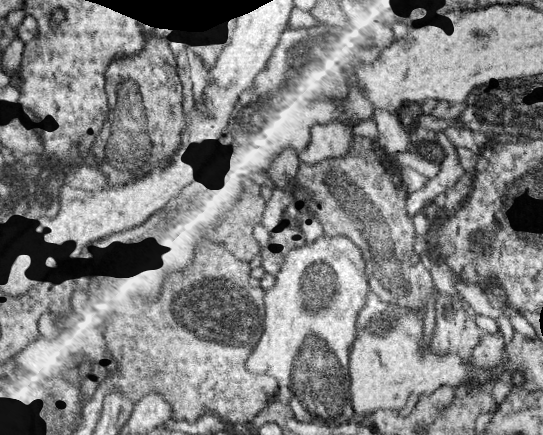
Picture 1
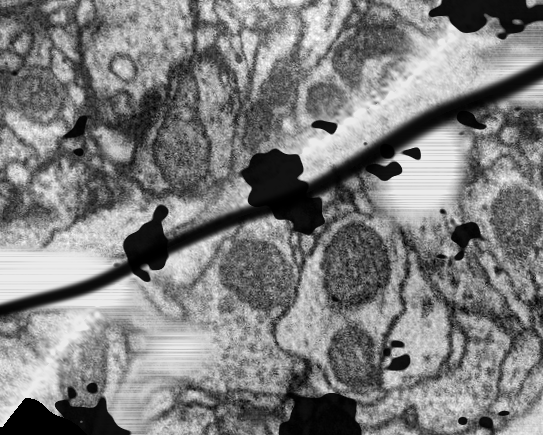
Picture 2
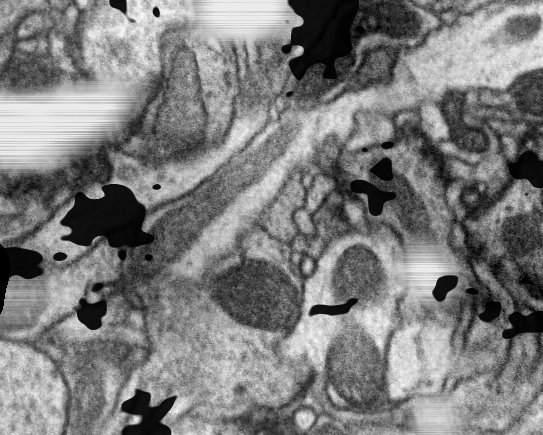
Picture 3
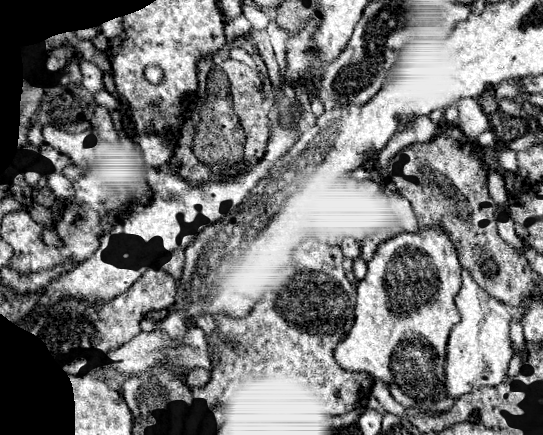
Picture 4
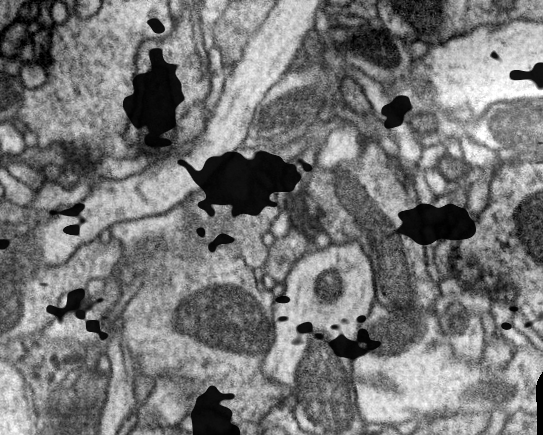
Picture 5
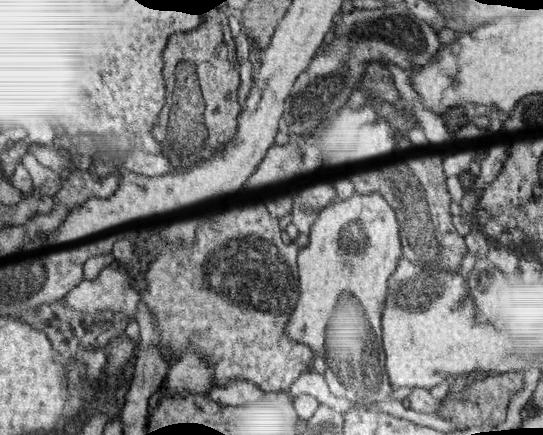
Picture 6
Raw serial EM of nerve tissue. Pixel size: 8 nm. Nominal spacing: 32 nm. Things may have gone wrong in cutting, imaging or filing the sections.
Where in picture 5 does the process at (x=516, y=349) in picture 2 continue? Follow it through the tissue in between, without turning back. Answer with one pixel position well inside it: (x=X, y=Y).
(x=498, y=351)

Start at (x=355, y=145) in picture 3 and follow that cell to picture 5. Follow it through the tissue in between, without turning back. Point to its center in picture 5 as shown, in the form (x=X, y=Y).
(x=345, y=143)

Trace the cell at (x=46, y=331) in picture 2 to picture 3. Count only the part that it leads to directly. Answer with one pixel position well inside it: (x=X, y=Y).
(x=122, y=324)

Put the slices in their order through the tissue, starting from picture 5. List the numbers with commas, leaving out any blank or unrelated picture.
5, 6, 1, 3, 4, 2

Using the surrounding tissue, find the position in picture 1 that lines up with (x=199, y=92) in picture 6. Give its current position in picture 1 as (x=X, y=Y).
(x=141, y=107)

